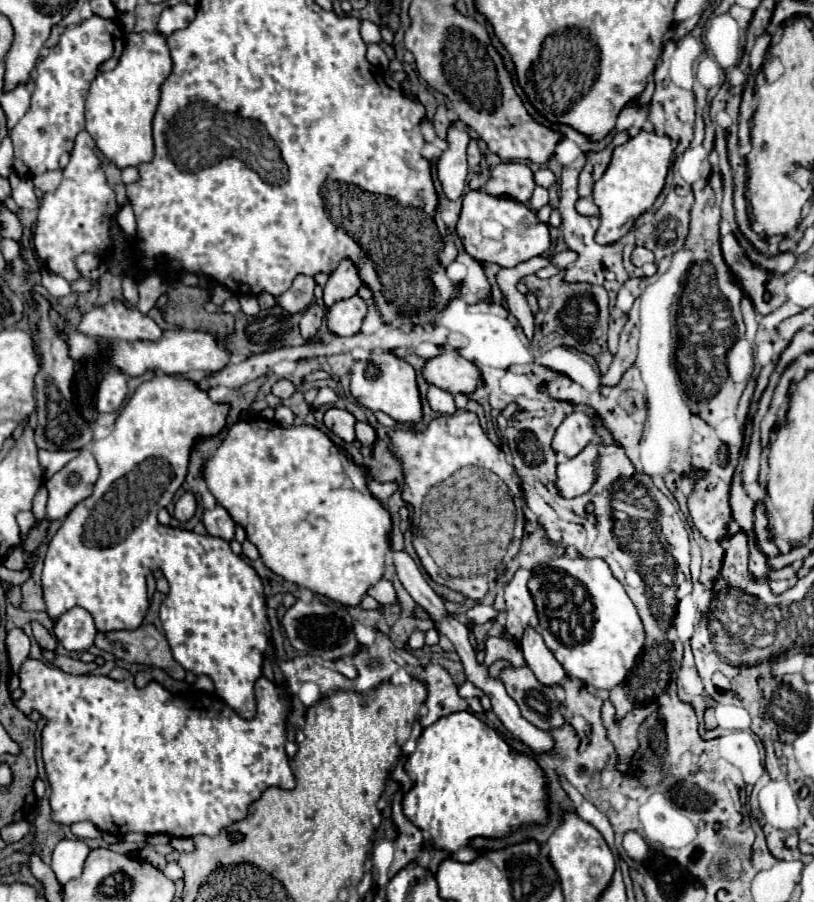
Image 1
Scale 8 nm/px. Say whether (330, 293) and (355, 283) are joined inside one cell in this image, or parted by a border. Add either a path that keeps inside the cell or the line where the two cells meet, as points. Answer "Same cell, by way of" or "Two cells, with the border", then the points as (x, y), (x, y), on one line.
Same cell, by way of (344, 291)

